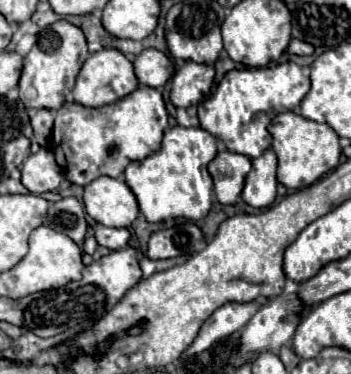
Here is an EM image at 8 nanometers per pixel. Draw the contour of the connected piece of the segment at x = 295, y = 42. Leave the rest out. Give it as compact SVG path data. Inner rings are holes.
M294 38L290 41L287 51L291 54L307 56L313 54L314 47L309 43Z

